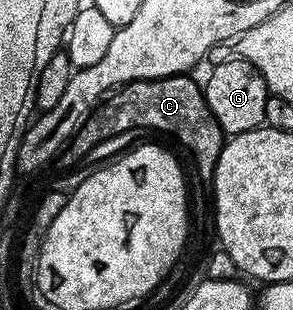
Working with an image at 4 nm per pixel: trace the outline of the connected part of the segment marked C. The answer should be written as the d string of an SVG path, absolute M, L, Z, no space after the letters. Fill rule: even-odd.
M182 74L164 76L158 80L132 80L108 93L85 117L73 137L57 151L56 167L69 168L77 163L80 165L87 153L99 146L99 142L107 142L107 138L115 138L115 134L123 134L136 128L154 128L157 132L174 136L193 155L198 174L205 182L212 181L213 171L217 169L227 137L219 122L215 122L215 114L211 114L207 106L202 85L198 81L196 84L191 77L192 75Z

